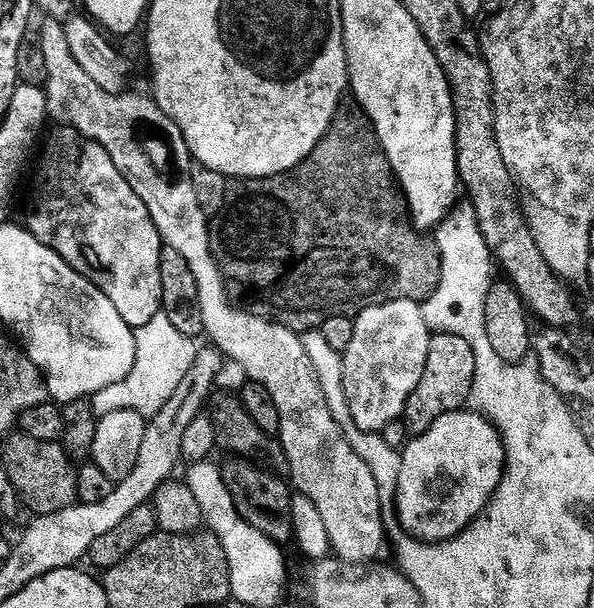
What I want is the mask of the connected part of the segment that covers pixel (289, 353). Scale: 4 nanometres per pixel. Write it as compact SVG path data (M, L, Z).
M53 19L43 22L42 34L37 34L36 40L44 51L49 120L69 125L108 151L108 159L116 163L116 171L124 175L132 191L140 195L140 203L148 207L148 215L152 215L152 223L156 223L165 248L180 251L184 263L192 269L200 299L202 327L205 336L214 340L211 341L213 348L223 358L238 364L249 380L260 383L268 395L272 395L272 403L276 403L276 411L280 411L280 431L276 437L282 440L282 449L286 452L289 480L293 488L312 499L316 511L320 511L333 556L353 565L373 562L382 549L384 513L376 479L368 463L352 451L342 427L332 419L328 399L324 399L324 391L304 351L301 336L275 321L247 313L231 301L222 272L210 254L210 226L198 201L192 169L190 173L190 148L184 143L184 135L180 135L180 127L176 127L149 96L126 92L115 95L92 83L92 79L84 75L84 67L72 59L63 22Z

